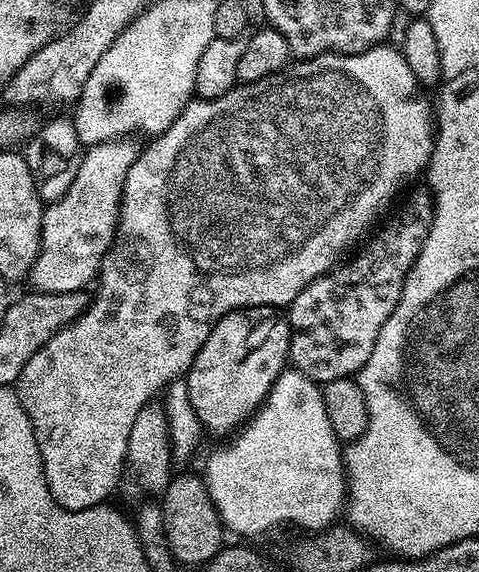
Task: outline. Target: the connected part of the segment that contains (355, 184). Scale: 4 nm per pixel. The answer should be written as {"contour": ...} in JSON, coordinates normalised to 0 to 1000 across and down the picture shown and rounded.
{"contour":[[[814,80],[770,82],[733,96],[685,89],[674,96],[653,96],[649,103],[608,108],[576,129],[549,138],[497,145],[447,173],[399,171],[380,189],[376,205],[359,212],[355,224],[340,236],[319,238],[311,245],[313,252],[290,262],[280,287],[263,297],[238,418],[217,442],[213,467],[205,474],[205,510],[194,510],[192,528],[169,551],[159,552],[140,572],[123,575],[88,608],[75,610],[75,617],[58,624],[33,668],[40,701],[56,719],[75,757],[75,778],[84,785],[100,855],[127,886],[144,893],[173,893],[232,871],[228,865],[244,855],[255,823],[259,830],[265,815],[267,767],[284,722],[324,696],[322,689],[330,682],[332,689],[363,663],[386,657],[418,603],[426,603],[434,582],[457,558],[503,537],[595,538],[618,519],[618,512],[626,512],[626,505],[708,465],[716,448],[791,388],[789,374],[797,367],[804,371],[825,353],[823,339],[837,327],[854,329],[854,320],[879,299],[883,304],[896,294],[910,234],[902,187],[889,182],[881,168],[883,154],[860,121],[852,121],[852,107],[843,107],[837,87],[829,80]]]}

